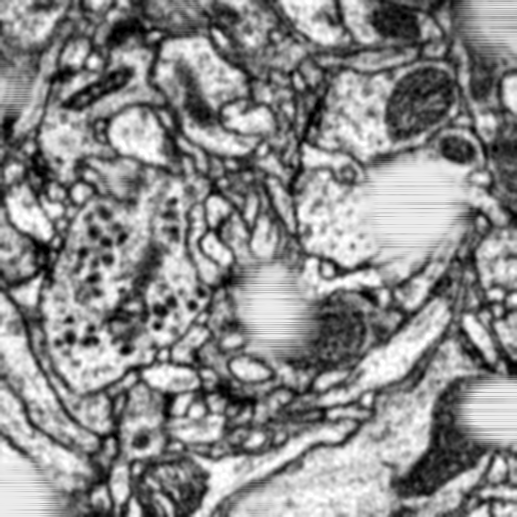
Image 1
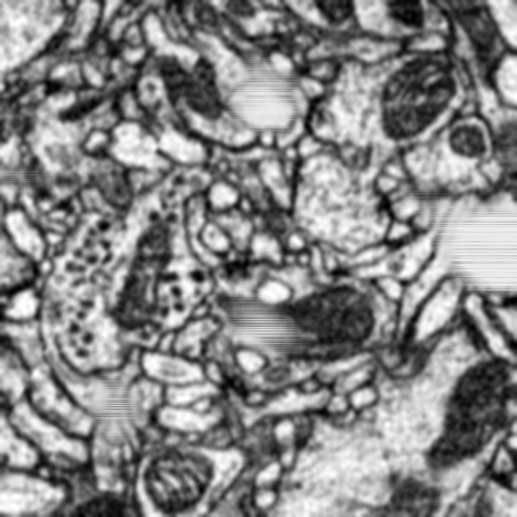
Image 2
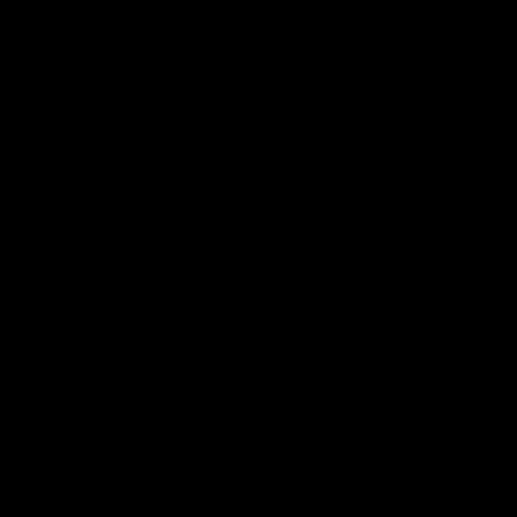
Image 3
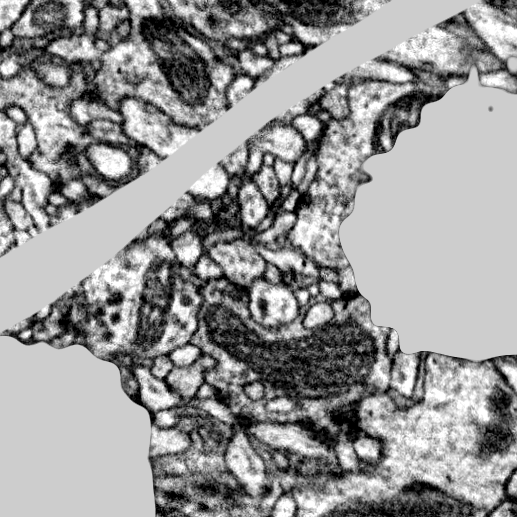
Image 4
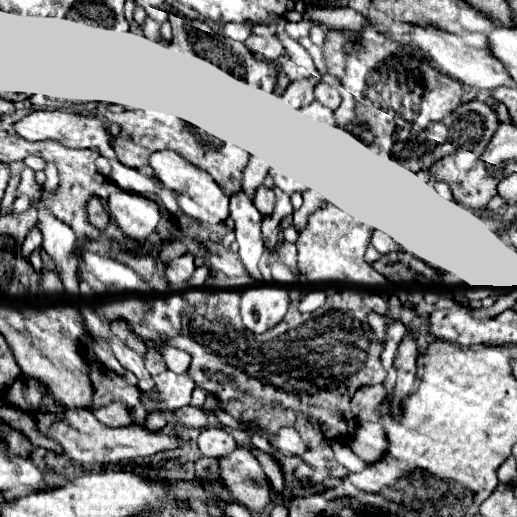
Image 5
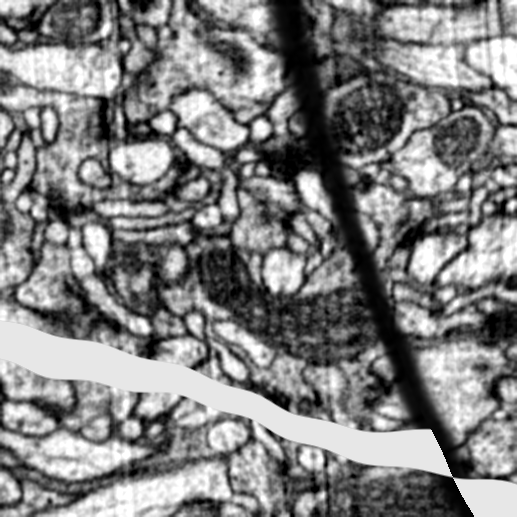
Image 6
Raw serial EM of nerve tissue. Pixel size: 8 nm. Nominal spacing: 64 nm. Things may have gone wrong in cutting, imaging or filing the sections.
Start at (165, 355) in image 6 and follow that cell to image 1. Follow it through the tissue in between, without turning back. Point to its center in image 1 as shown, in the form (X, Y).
(185, 351)

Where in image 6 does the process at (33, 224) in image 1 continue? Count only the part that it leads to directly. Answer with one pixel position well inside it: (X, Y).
(57, 232)

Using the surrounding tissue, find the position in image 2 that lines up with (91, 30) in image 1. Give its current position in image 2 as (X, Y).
(86, 41)

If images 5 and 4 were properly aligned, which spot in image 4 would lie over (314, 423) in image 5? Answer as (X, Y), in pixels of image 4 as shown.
(318, 426)

